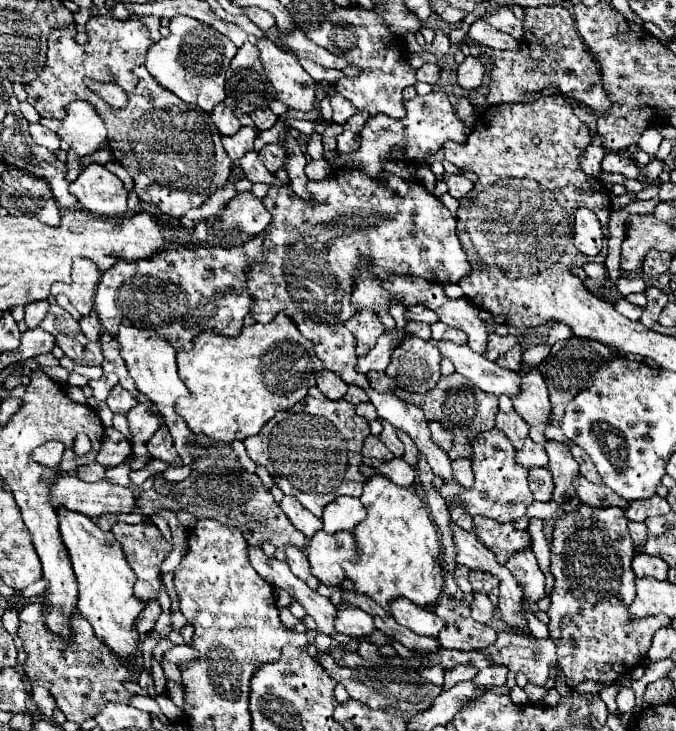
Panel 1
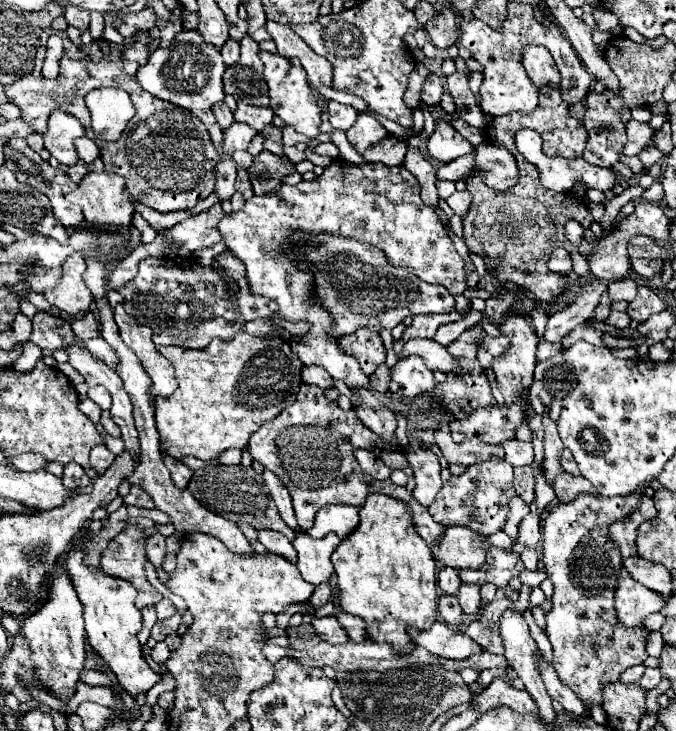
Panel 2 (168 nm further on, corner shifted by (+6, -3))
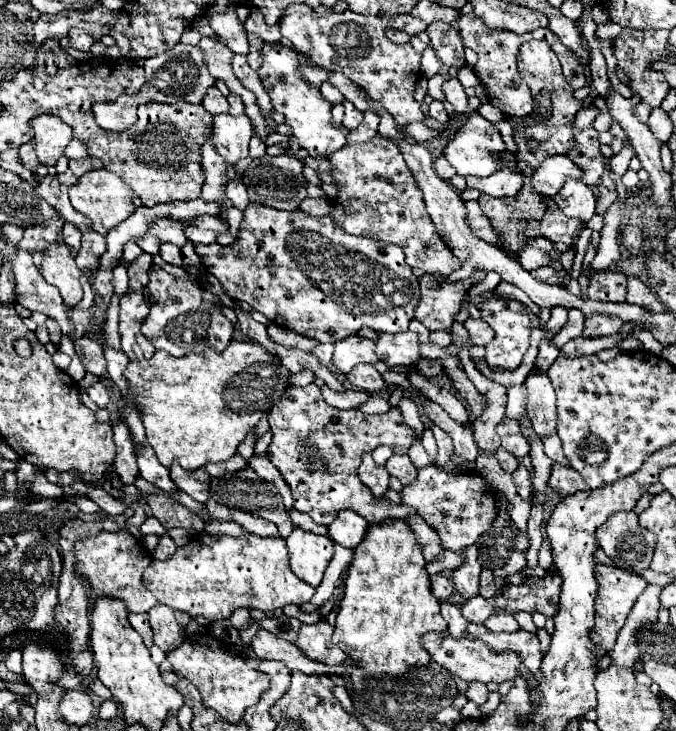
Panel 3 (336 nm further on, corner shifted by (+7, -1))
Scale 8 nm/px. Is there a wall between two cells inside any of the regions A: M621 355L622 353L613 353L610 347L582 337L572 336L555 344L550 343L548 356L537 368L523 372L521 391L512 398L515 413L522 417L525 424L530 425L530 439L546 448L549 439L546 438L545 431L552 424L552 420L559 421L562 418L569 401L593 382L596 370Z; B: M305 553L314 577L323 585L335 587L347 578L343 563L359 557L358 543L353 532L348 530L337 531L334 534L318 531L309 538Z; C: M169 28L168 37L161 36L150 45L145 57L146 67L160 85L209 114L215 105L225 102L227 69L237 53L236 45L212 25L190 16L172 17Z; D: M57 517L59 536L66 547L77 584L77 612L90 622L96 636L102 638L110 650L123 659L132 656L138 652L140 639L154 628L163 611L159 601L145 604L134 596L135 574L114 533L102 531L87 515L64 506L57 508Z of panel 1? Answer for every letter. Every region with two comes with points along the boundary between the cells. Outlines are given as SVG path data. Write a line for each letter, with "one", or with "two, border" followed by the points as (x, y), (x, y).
A: two, border (537, 368), (545, 381), (548, 391), (551, 404), (551, 420)
B: one
C: one
D: two, border (145, 604), (133, 622), (133, 628), (140, 638)

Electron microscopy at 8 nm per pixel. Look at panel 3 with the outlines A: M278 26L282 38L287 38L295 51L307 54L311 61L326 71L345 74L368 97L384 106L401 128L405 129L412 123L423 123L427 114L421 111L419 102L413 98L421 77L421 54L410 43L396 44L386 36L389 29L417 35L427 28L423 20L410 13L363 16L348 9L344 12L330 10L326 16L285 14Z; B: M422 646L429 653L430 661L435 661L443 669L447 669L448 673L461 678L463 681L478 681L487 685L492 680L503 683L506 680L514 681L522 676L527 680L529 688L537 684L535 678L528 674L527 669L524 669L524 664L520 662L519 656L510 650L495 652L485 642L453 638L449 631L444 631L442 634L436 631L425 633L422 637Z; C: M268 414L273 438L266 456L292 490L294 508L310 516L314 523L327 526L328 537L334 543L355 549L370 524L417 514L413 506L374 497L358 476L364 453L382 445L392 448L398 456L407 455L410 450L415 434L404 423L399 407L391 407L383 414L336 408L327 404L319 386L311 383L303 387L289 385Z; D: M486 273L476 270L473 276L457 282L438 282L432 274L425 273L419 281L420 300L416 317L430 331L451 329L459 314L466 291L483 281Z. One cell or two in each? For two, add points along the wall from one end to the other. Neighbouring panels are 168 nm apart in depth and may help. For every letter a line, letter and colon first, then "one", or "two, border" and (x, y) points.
A: one
B: one
C: two, border (370, 523), (358, 513), (345, 508), (327, 526)
D: one

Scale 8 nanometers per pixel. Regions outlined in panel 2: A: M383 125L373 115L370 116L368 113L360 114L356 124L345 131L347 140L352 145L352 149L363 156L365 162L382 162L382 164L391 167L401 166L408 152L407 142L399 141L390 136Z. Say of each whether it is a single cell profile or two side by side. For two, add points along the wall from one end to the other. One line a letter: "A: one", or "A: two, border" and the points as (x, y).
A: two, border (388, 134), (384, 138), (372, 143), (362, 154)

